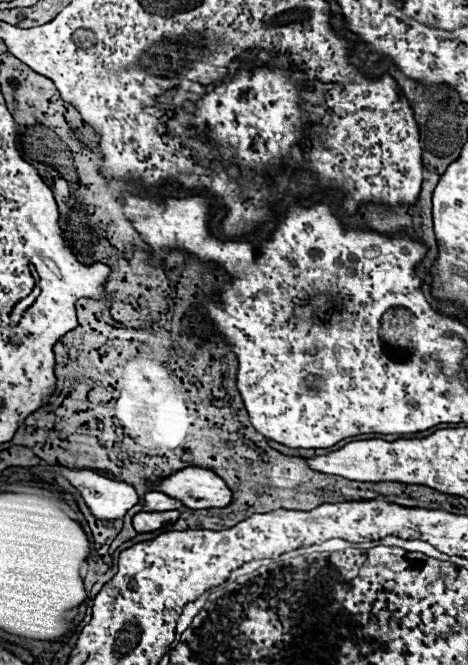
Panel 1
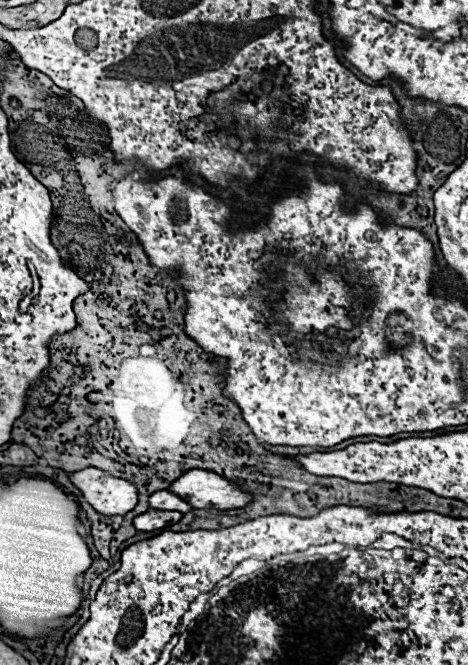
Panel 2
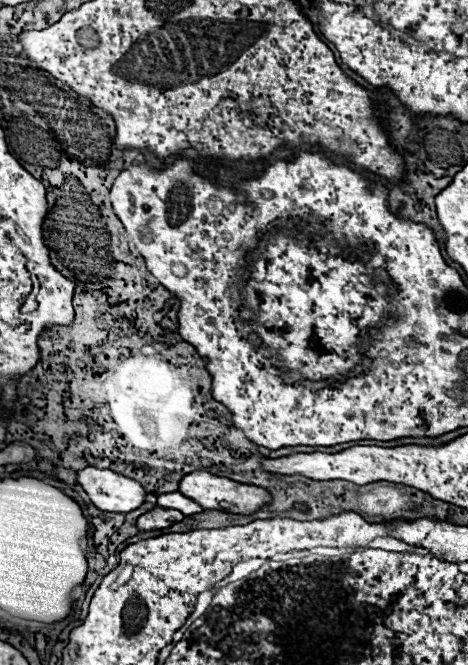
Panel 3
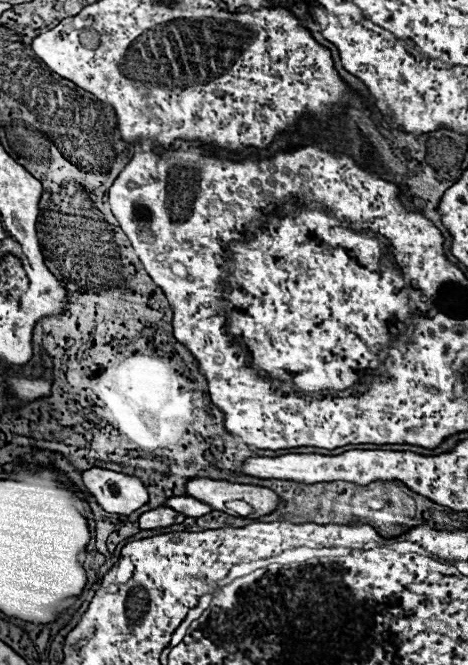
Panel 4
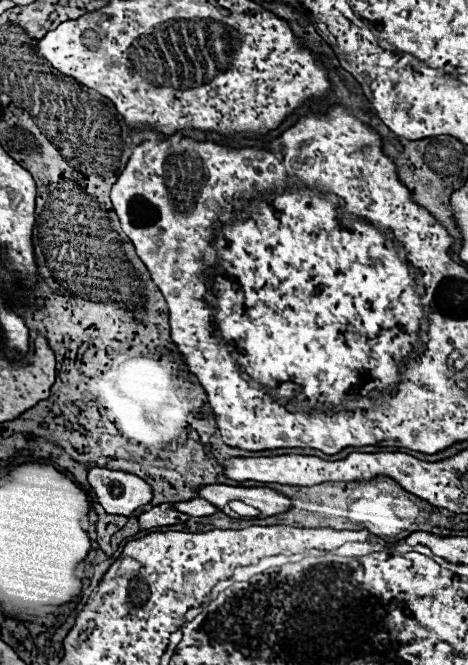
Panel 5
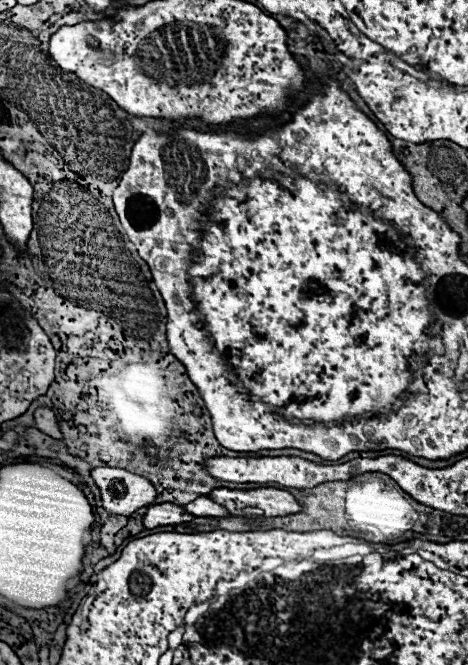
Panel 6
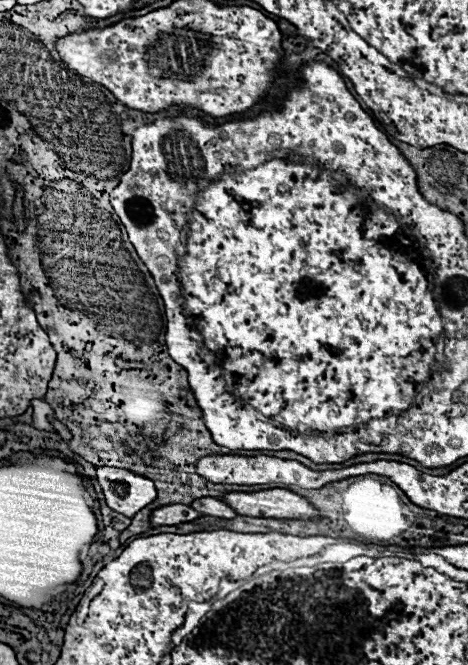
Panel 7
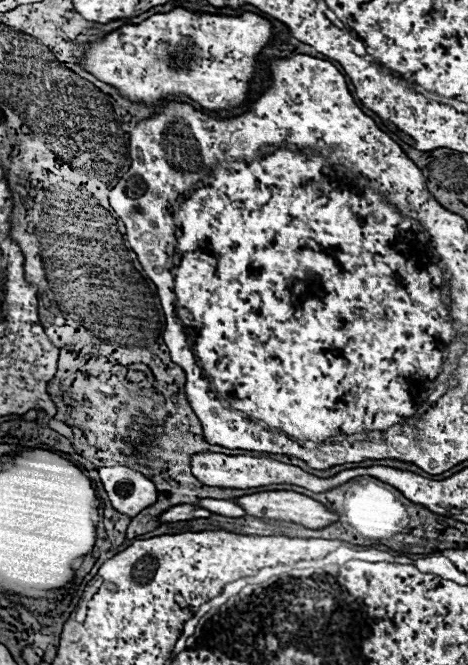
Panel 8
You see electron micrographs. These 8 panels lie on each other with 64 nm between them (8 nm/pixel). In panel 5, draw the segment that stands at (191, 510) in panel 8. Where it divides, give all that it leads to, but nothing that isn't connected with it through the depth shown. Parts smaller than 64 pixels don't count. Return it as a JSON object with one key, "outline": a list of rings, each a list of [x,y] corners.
{"outline":[[[166,502],[166,504],[160,504],[160,506],[154,506],[152,510],[144,512],[140,516],[140,526],[144,530],[148,528],[156,528],[156,526],[170,526],[170,524],[182,524],[186,522],[190,516],[188,514],[182,514],[178,510],[174,510],[174,504]]]}

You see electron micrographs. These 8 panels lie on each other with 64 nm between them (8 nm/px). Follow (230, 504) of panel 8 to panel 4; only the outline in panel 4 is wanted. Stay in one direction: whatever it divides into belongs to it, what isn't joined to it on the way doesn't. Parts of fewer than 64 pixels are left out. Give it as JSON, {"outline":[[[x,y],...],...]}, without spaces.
{"outline":[[[174,496],[174,498],[168,498],[164,504],[170,506],[172,510],[178,510],[180,514],[190,516],[190,518],[198,518],[202,514],[212,512],[210,506],[206,506],[204,502],[198,502],[196,498],[190,498],[190,496]]]}

